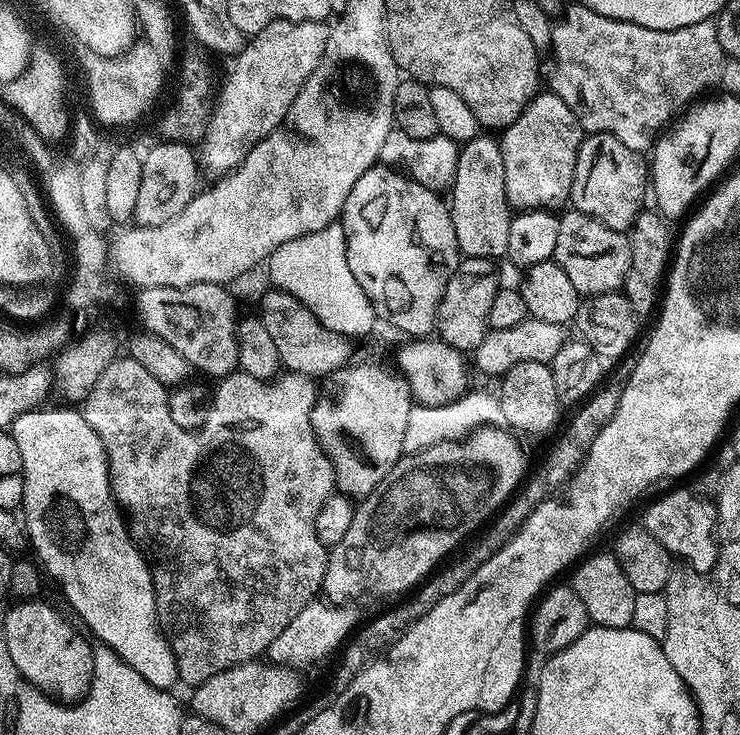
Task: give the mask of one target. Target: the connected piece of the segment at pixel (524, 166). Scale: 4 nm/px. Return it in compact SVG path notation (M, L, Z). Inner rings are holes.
M550 90L533 96L515 122L503 129L500 140L509 205L516 210L556 210L559 204L567 205L572 195L574 166L578 162L581 139L580 120L562 98Z

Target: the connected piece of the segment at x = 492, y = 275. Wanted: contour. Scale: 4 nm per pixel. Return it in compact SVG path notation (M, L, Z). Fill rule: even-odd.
M464 256L454 274L450 274L450 282L446 282L446 290L436 307L434 332L439 339L459 352L475 353L476 348L482 346L482 338L486 338L490 331L490 305L494 302L494 294L502 286L502 280L496 277L496 266L491 260Z

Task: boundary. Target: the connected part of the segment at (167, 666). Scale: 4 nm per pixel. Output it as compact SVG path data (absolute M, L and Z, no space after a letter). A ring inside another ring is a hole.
M48 407L15 416L10 429L18 454L22 454L22 523L27 543L30 548L32 544L36 551L35 559L42 565L43 571L47 575L49 572L60 583L61 594L80 615L79 623L93 637L96 635L103 647L112 648L114 654L118 654L118 658L122 658L146 682L155 688L171 689L172 684L179 681L177 660L156 614L156 587L149 561L132 540L125 513L112 494L108 455L102 446L102 438L84 423L83 411ZM64 424L78 424L80 428L71 432Z

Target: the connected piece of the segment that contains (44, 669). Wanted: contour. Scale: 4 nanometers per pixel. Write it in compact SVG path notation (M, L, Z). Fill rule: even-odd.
M21 599L5 614L2 634L6 638L6 650L10 650L14 666L41 692L61 702L79 701L92 685L96 661L93 645L88 645L89 637L75 623L72 625L58 609L42 601Z

